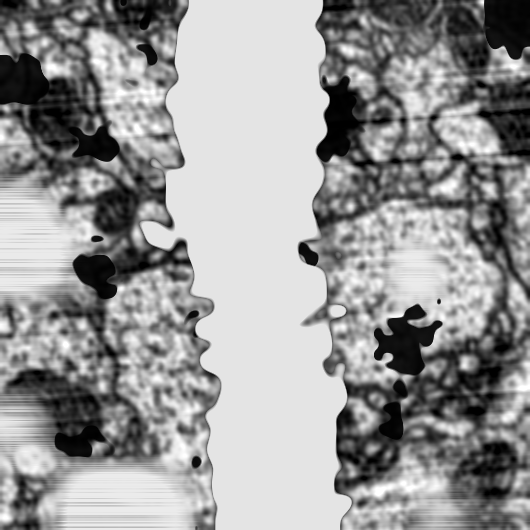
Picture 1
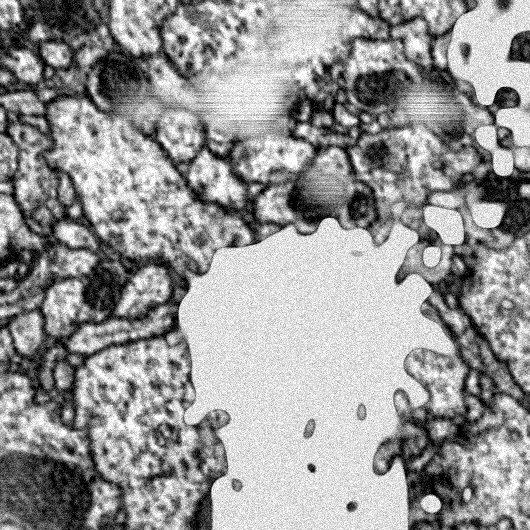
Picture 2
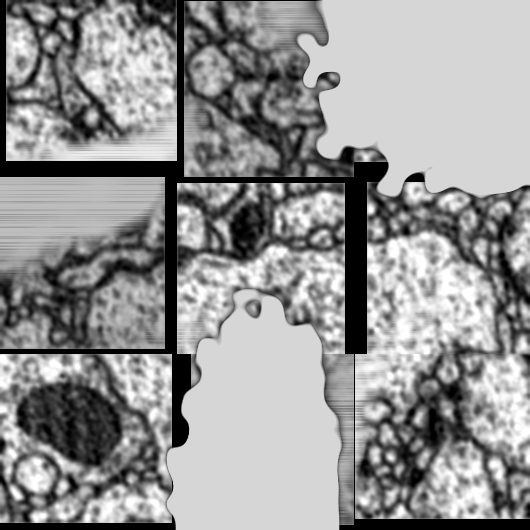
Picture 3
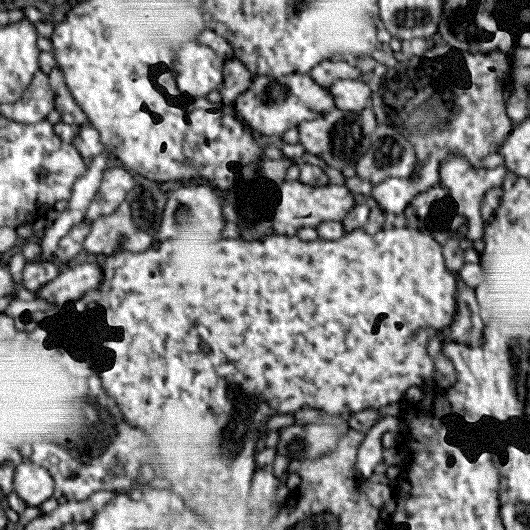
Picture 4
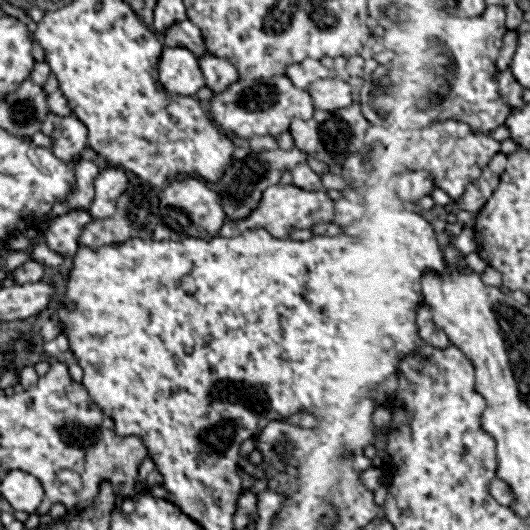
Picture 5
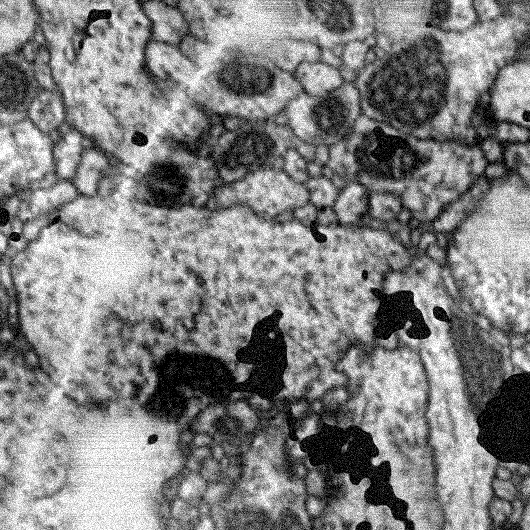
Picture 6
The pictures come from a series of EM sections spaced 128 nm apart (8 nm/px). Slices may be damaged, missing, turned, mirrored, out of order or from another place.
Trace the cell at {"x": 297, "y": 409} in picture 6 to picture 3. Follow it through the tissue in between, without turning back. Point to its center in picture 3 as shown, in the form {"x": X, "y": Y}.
{"x": 373, "y": 412}

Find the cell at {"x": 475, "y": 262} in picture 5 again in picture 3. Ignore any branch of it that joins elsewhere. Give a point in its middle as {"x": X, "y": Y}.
{"x": 506, "y": 334}

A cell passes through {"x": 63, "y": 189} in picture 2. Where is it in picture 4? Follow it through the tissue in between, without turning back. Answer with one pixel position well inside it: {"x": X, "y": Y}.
{"x": 68, "y": 133}

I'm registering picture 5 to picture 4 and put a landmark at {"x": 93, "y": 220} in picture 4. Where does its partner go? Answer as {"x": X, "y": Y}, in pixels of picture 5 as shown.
{"x": 85, "y": 226}

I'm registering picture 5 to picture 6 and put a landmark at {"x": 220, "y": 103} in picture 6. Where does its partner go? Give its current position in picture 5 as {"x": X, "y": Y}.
{"x": 227, "y": 127}

